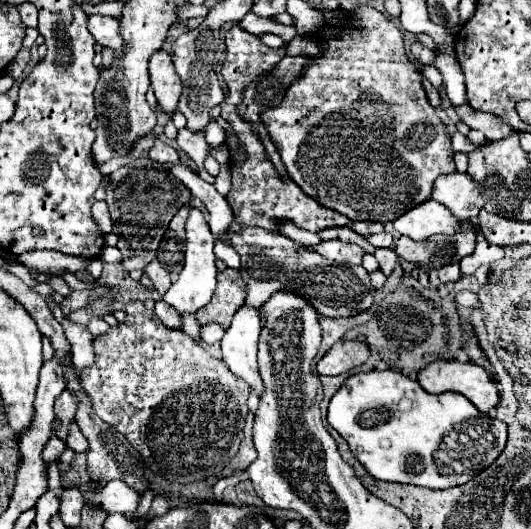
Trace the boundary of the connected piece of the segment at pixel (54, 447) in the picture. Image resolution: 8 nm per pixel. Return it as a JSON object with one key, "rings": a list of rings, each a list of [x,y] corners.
{"rings":[[[56,419],[56,423],[54,423],[54,433],[52,433],[52,437],[50,437],[50,443],[46,445],[46,449],[44,449],[44,461],[46,461],[46,465],[50,465],[50,461],[54,461],[56,457],[60,457],[62,455],[62,451],[64,451],[64,447],[66,447],[66,443],[64,441],[60,441],[60,439],[56,439],[56,429],[58,429],[58,419]]]}

